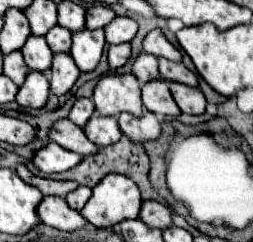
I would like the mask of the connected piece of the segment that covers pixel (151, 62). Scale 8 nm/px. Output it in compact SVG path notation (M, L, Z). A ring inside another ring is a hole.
M139 52L139 56L133 60L133 76L141 84L145 84L147 80L153 80L153 78L161 78L157 74L157 58L147 52Z

